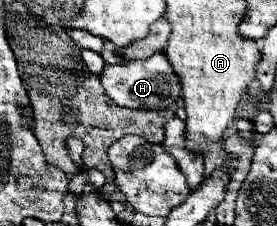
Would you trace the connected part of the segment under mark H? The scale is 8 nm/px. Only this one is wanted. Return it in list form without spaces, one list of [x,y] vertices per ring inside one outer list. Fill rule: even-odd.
[[[155,53],[141,63],[131,61],[129,65],[107,65],[101,73],[101,85],[117,105],[131,109],[173,109],[181,97],[179,79],[173,73],[165,53]]]

